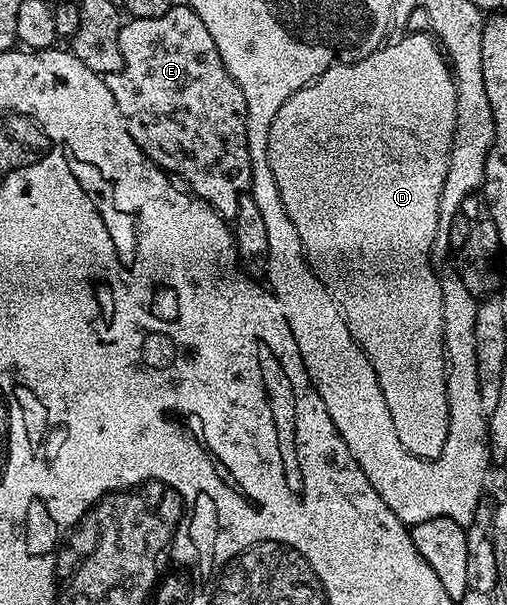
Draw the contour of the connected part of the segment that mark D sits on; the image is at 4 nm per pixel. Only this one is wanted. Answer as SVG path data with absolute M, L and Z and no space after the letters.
M413 37L413 41L401 41L397 49L385 49L385 53L377 53L377 57L361 61L361 65L353 65L353 69L337 69L331 66L312 85L305 85L295 91L295 95L291 95L291 99L287 99L283 107L279 107L267 139L267 159L271 163L271 175L275 175L279 199L283 199L283 207L287 207L291 223L295 223L295 231L299 231L309 268L337 300L337 306L341 308L351 335L367 355L371 367L375 367L383 399L387 399L387 411L391 411L391 423L395 423L395 432L399 434L399 443L403 443L403 447L412 457L421 457L424 461L437 460L449 434L443 291L441 277L433 274L433 265L429 262L429 252L433 249L437 228L440 230L443 225L443 218L439 215L439 199L443 195L441 177L445 177L445 153L449 153L449 129L453 129L453 87L449 85L445 65L437 61L437 53L433 53L433 45L429 45L425 37Z

